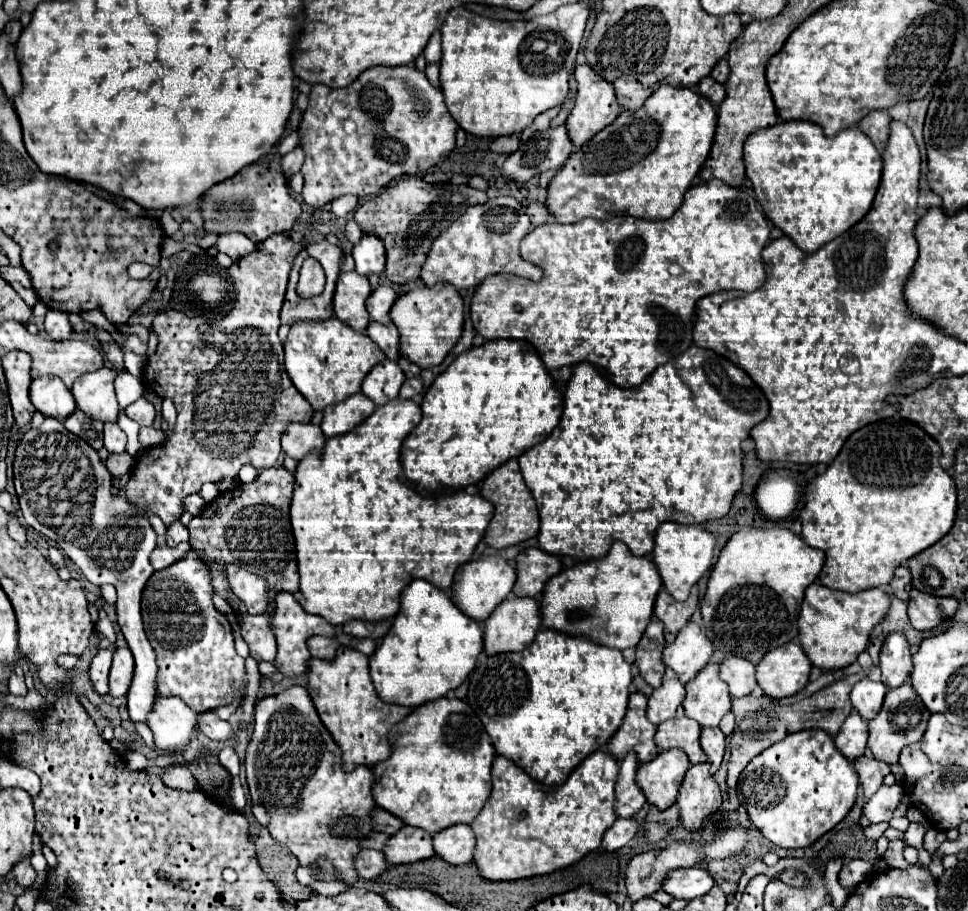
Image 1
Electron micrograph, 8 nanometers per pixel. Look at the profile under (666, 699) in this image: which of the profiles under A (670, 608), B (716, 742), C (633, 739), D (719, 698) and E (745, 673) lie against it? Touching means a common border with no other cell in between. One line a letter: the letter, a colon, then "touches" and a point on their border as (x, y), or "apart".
A: apart
B: apart
C: touches (647, 715)
D: touches (685, 694)
E: apart

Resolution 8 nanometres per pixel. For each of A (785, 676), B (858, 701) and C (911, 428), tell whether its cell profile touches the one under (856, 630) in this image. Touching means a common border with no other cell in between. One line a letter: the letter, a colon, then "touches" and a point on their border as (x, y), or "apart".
A: touches (805, 653)
B: apart
C: touches (844, 590)

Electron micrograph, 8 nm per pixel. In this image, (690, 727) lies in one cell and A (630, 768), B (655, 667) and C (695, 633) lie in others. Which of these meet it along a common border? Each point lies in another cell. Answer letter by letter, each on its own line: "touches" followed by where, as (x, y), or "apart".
A: apart
B: apart
C: apart

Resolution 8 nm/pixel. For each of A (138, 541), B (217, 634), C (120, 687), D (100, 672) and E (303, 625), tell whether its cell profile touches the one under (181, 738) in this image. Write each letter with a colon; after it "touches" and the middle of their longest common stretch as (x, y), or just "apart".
A: touches (152, 709)
B: touches (181, 700)
C: apart
D: apart
E: apart

